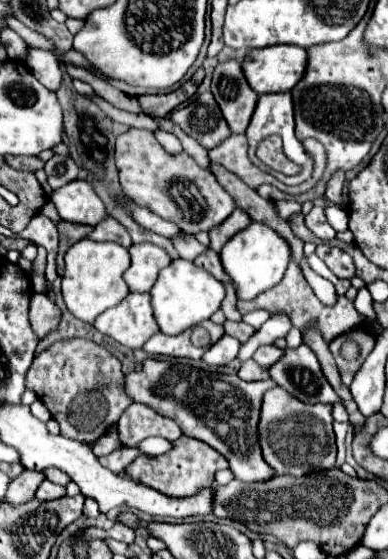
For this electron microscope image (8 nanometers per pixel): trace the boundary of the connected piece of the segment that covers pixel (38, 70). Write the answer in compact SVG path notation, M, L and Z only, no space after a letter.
M29 49L29 57L25 61L31 69L31 73L51 91L57 91L63 83L63 73L57 65L57 57L51 51L41 49Z

